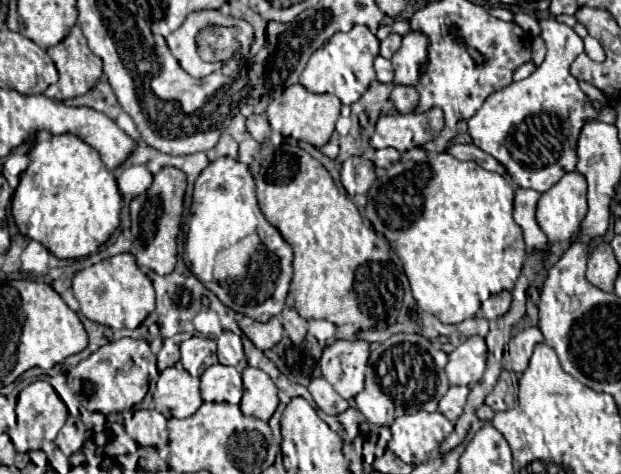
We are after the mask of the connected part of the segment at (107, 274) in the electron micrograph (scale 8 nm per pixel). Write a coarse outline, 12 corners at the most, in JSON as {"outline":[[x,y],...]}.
{"outline":[[131,253],[73,277],[81,313],[137,329],[155,291]]}

